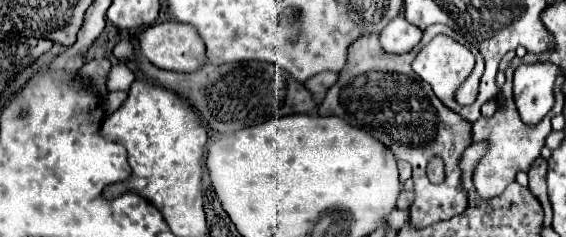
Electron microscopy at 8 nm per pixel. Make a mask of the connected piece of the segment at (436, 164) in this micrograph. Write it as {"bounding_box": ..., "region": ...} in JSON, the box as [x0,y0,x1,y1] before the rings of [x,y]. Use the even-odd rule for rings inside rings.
{"bounding_box":[429,158,443,182],"region":[[[433,158],[429,162],[429,180],[431,182],[441,182],[443,180],[443,162],[441,162],[441,158]]]}

